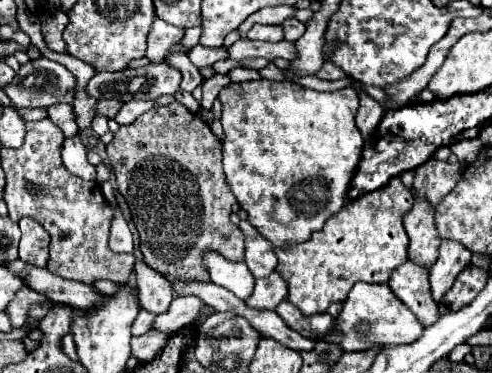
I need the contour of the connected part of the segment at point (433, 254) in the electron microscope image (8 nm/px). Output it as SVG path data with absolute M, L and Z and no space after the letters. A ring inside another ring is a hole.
M415 198L413 208L403 216L403 226L409 236L409 258L417 264L431 266L437 260L441 238L435 226L435 206L425 198Z

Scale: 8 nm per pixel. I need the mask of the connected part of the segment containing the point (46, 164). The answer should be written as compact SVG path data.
M49 118L39 122L27 122L27 136L21 148L1 148L1 166L5 170L7 186L5 186L5 202L9 206L9 218L19 222L21 218L29 216L37 220L51 236L49 246L49 262L47 270L51 274L57 274L61 278L93 284L101 278L113 280L113 282L127 282L133 272L133 256L113 254L107 246L109 232L111 232L111 206L105 204L105 196L101 194L101 188L97 182L87 182L79 176L73 176L61 160L61 146L63 146L63 132L57 124L53 124Z

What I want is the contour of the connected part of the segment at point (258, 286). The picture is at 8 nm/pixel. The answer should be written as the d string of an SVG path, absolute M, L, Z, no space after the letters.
M273 272L267 278L255 280L255 290L245 300L245 304L257 310L275 310L277 304L283 300L285 300L285 282L277 272Z

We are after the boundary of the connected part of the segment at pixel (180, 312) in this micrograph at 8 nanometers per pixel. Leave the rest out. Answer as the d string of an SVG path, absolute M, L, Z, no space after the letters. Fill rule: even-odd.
M175 296L169 310L165 314L159 314L153 322L155 330L165 330L165 332L177 332L185 326L199 326L215 314L215 310L199 300L197 296Z

